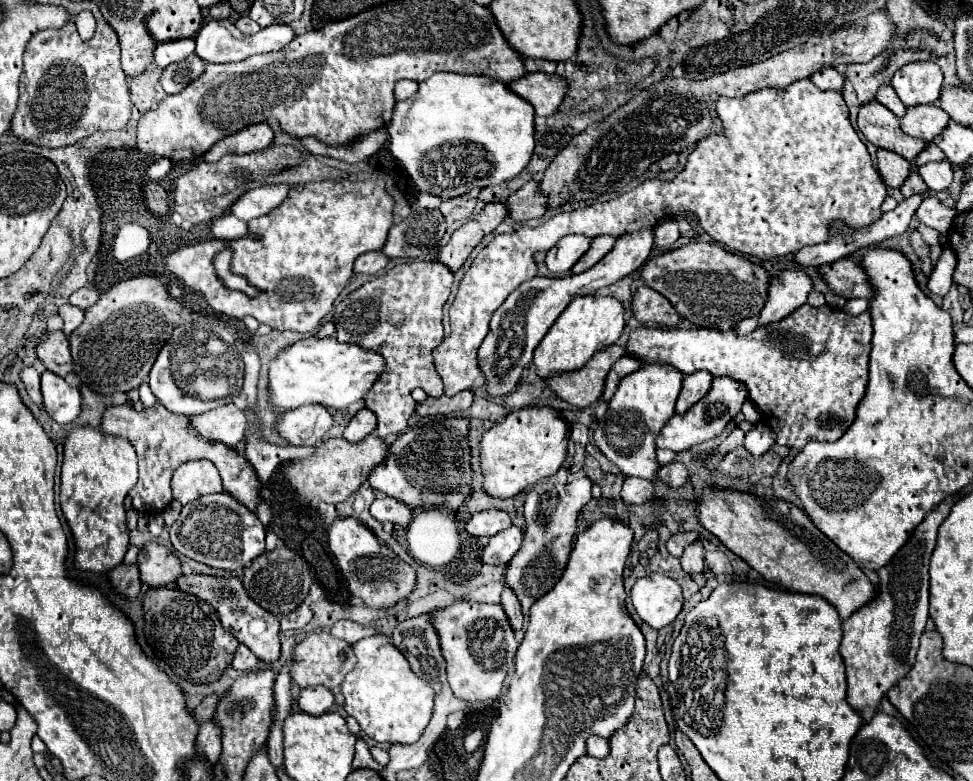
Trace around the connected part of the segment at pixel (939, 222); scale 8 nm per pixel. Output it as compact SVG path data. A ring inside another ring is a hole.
M926 196L916 210L916 216L920 218L920 222L924 222L926 226L932 226L936 230L952 228L951 223L956 215L955 208L942 206L942 202L936 196Z

